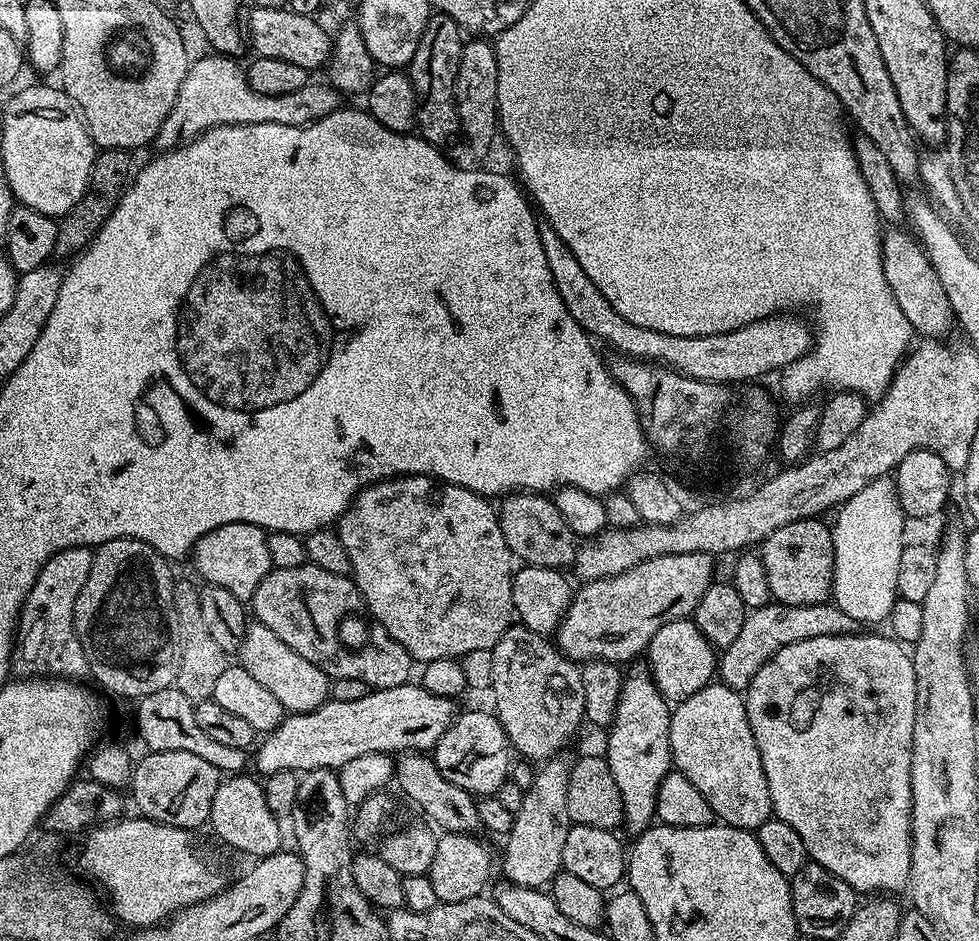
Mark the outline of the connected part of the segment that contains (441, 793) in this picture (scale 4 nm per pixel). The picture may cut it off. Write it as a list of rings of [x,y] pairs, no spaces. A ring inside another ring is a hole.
[[[418,752],[401,755],[394,764],[394,780],[397,785],[400,783],[401,790],[433,820],[431,823],[441,833],[476,834],[481,831],[482,827],[476,806],[477,797],[462,790],[462,786],[454,786],[454,782],[446,782],[446,778],[442,778],[442,770],[438,770],[431,755]]]

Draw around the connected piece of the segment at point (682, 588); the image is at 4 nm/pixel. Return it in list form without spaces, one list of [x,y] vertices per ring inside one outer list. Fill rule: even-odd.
[[[706,552],[690,554],[666,554],[658,558],[644,560],[635,564],[617,576],[606,580],[589,580],[584,589],[577,591],[572,597],[572,605],[564,616],[559,628],[554,633],[555,643],[561,652],[571,660],[587,662],[590,660],[609,660],[612,664],[627,665],[627,660],[635,656],[643,657],[648,650],[648,643],[666,626],[666,622],[674,622],[691,617],[695,613],[702,594],[714,582],[712,576],[713,557]]]

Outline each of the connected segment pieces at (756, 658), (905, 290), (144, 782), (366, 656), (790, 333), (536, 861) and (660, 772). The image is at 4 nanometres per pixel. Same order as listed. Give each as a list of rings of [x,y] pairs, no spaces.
[[[770,602],[766,606],[749,611],[744,617],[738,638],[734,638],[734,642],[730,642],[730,646],[719,653],[719,683],[730,686],[735,692],[747,693],[750,682],[754,682],[754,674],[758,674],[758,670],[762,670],[762,666],[766,666],[766,662],[770,662],[770,658],[778,654],[778,650],[810,638],[846,636],[855,633],[857,628],[857,620],[850,618],[850,614],[842,614],[835,602],[810,606]]]
[[[892,226],[883,233],[882,268],[890,282],[890,294],[894,294],[902,314],[906,314],[913,333],[924,338],[947,337],[947,332],[954,328],[950,298],[946,298],[946,290],[919,240],[905,227]]]
[[[186,750],[148,752],[141,760],[135,761],[130,793],[136,803],[135,811],[145,820],[197,830],[208,824],[210,806],[214,802],[214,794],[218,794],[221,779],[220,771],[210,766],[206,758],[198,758],[198,754],[186,754]]]
[[[305,562],[294,569],[273,567],[266,578],[258,584],[250,601],[250,612],[266,630],[274,630],[290,650],[302,654],[306,662],[314,662],[330,678],[358,678],[365,680],[369,689],[393,688],[409,683],[414,676],[412,655],[405,650],[379,622],[365,619],[365,624],[356,624],[353,628],[340,628],[343,624],[352,624],[361,615],[365,615],[364,598],[356,588],[351,576],[330,574],[330,570],[322,570],[322,566],[314,566]]]
[[[546,222],[540,224],[540,241],[554,278],[554,286],[558,286],[558,294],[562,294],[562,302],[566,302],[566,310],[570,310],[574,322],[578,322],[578,326],[582,326],[582,330],[601,345],[604,343],[617,348],[621,357],[663,364],[665,368],[672,368],[690,378],[733,386],[756,380],[767,372],[779,373],[801,360],[814,347],[813,325],[805,317],[804,321],[800,314],[767,316],[758,322],[738,326],[738,330],[709,336],[675,336],[639,328],[626,322],[626,318],[622,318],[622,314],[618,314],[618,310],[606,302],[602,290],[590,282],[586,270],[578,266],[578,260],[574,254],[570,254],[566,242],[562,242],[562,238],[558,238],[558,234]]]
[[[557,754],[539,765],[540,773],[533,778],[532,785],[527,785],[522,798],[522,810],[514,814],[510,834],[503,841],[503,879],[509,884],[543,889],[562,871],[562,850],[573,825],[570,806],[566,806],[573,761],[564,758]]]
[[[647,670],[641,672],[628,672],[624,678],[624,685],[620,691],[618,710],[610,727],[607,729],[608,752],[606,759],[610,766],[610,774],[614,774],[614,782],[618,782],[618,790],[622,798],[622,810],[624,811],[624,824],[632,831],[632,834],[645,832],[653,821],[656,820],[656,799],[658,798],[658,786],[662,786],[662,780],[666,774],[673,771],[672,751],[670,750],[670,718],[672,708],[658,686],[652,681],[652,674]]]

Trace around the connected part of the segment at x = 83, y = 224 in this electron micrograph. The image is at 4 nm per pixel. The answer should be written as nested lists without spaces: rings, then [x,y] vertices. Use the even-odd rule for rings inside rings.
[[[106,148],[97,155],[92,163],[92,173],[88,179],[88,189],[82,194],[82,198],[65,216],[59,217],[56,229],[55,255],[75,258],[92,243],[92,239],[100,232],[100,227],[108,221],[110,214],[118,206],[124,189],[130,183],[132,164],[128,161],[129,153],[123,148]],[[129,171],[129,172],[128,172]]]

